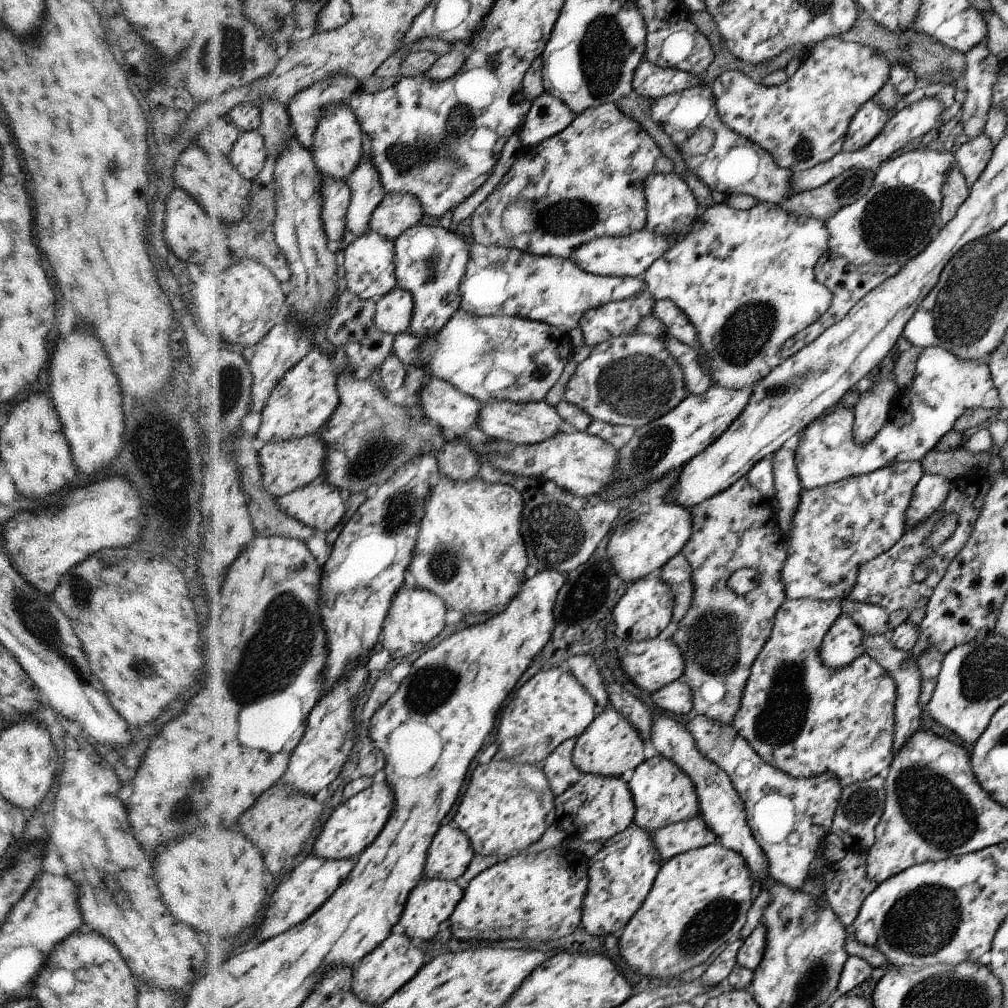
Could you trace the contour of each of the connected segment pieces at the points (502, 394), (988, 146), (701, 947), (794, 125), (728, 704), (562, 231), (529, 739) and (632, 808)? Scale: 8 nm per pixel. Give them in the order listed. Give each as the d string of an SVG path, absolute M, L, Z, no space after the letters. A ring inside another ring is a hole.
M459 308L453 320L437 334L423 344L423 338L411 331L399 334L394 352L410 368L419 363L430 364L434 377L449 380L464 394L482 402L505 401L536 402L546 398L549 390L557 384L565 366L572 360L573 341L569 333L562 332L549 323L533 321L510 315L478 316L468 314Z
M984 132L978 138L969 139L956 151L956 165L962 171L968 185L973 185L988 168L993 149L994 142Z
M720 842L692 849L662 864L662 874L658 875L658 886L650 894L650 902L638 909L638 918L626 925L618 940L619 954L634 972L650 978L681 978L684 971L706 962L714 950L738 938L738 933L746 922L746 912L752 904L752 872L742 855L728 850Z
M840 37L824 39L802 56L800 68L786 82L771 87L754 82L740 71L723 72L710 84L721 121L738 134L758 143L773 155L782 168L793 170L794 175L833 159L843 150L853 116L882 90L892 72L889 59L873 46L844 42Z
M745 476L739 478L728 489L710 497L708 501L692 507L690 512L693 532L681 553L685 554L692 564L695 594L690 610L678 621L671 638L684 652L685 672L681 678L692 688L693 707L698 715L731 724L740 706L744 685L749 680L751 666L767 643L775 625L776 614L787 599L787 596L784 596L785 586L781 578L787 560L784 532L779 525L779 518L776 518L776 506L772 508L768 496L764 498L761 491ZM745 568L757 570L758 586L748 594L738 595L729 586L729 581L737 570Z
M604 103L597 107L590 107L584 113L576 116L572 125L568 125L561 133L542 141L540 145L530 147L522 146L517 152L516 160L512 168L504 175L504 178L496 185L496 188L488 195L488 198L472 213L470 224L473 232L474 242L483 245L499 245L500 247L514 247L521 251L528 251L533 255L542 257L571 258L576 252L578 245L587 240L603 236L628 236L633 232L644 230L648 224L648 202L645 198L645 180L652 173L672 172L669 158L661 152L658 143L634 120L631 116L624 114L616 103Z
M558 667L538 671L518 688L512 702L506 704L498 724L496 759L518 765L541 765L564 741L580 737L596 716L596 703L576 676Z
M582 774L574 786L558 795L557 828L568 836L580 838L584 845L594 841L606 842L634 824L637 807L630 791L629 783L623 778Z

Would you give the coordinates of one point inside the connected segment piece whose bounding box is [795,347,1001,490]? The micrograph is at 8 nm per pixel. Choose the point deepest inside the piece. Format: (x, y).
(944, 387)

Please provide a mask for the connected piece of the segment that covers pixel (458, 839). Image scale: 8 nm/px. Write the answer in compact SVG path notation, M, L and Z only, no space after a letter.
M452 824L441 828L434 839L434 850L430 850L430 862L426 879L448 879L457 881L469 868L470 861L476 856L472 840L465 831Z

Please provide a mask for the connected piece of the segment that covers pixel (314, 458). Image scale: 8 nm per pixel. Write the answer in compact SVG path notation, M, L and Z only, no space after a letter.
M319 433L289 441L268 443L260 450L260 462L265 476L264 486L276 498L285 497L322 476L328 456L329 444Z

